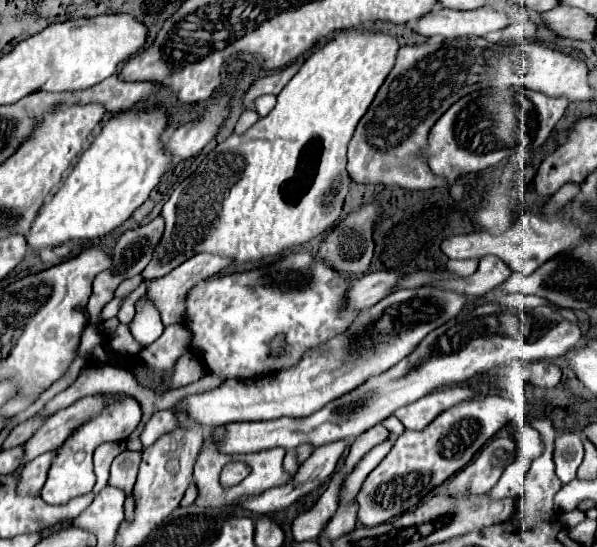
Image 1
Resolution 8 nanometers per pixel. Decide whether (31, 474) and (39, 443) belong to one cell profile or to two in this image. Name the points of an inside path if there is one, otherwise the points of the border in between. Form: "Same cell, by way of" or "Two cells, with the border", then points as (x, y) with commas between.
Two cells, with the border (20, 468), (24, 467), (26, 464), (29, 464), (32, 460), (34, 460), (34, 458), (37, 458), (42, 454), (55, 451)

